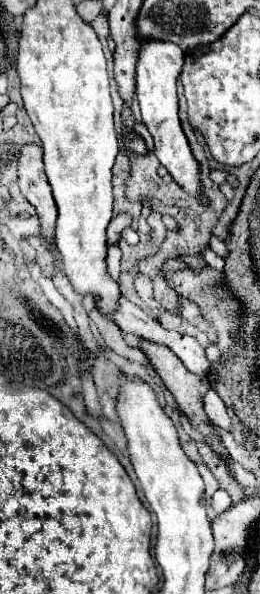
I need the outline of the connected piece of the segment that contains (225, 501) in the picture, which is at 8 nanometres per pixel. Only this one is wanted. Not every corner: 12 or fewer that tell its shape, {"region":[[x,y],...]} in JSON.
{"region":[[225,490],[211,496],[215,514],[223,514],[231,506],[231,496]]}

